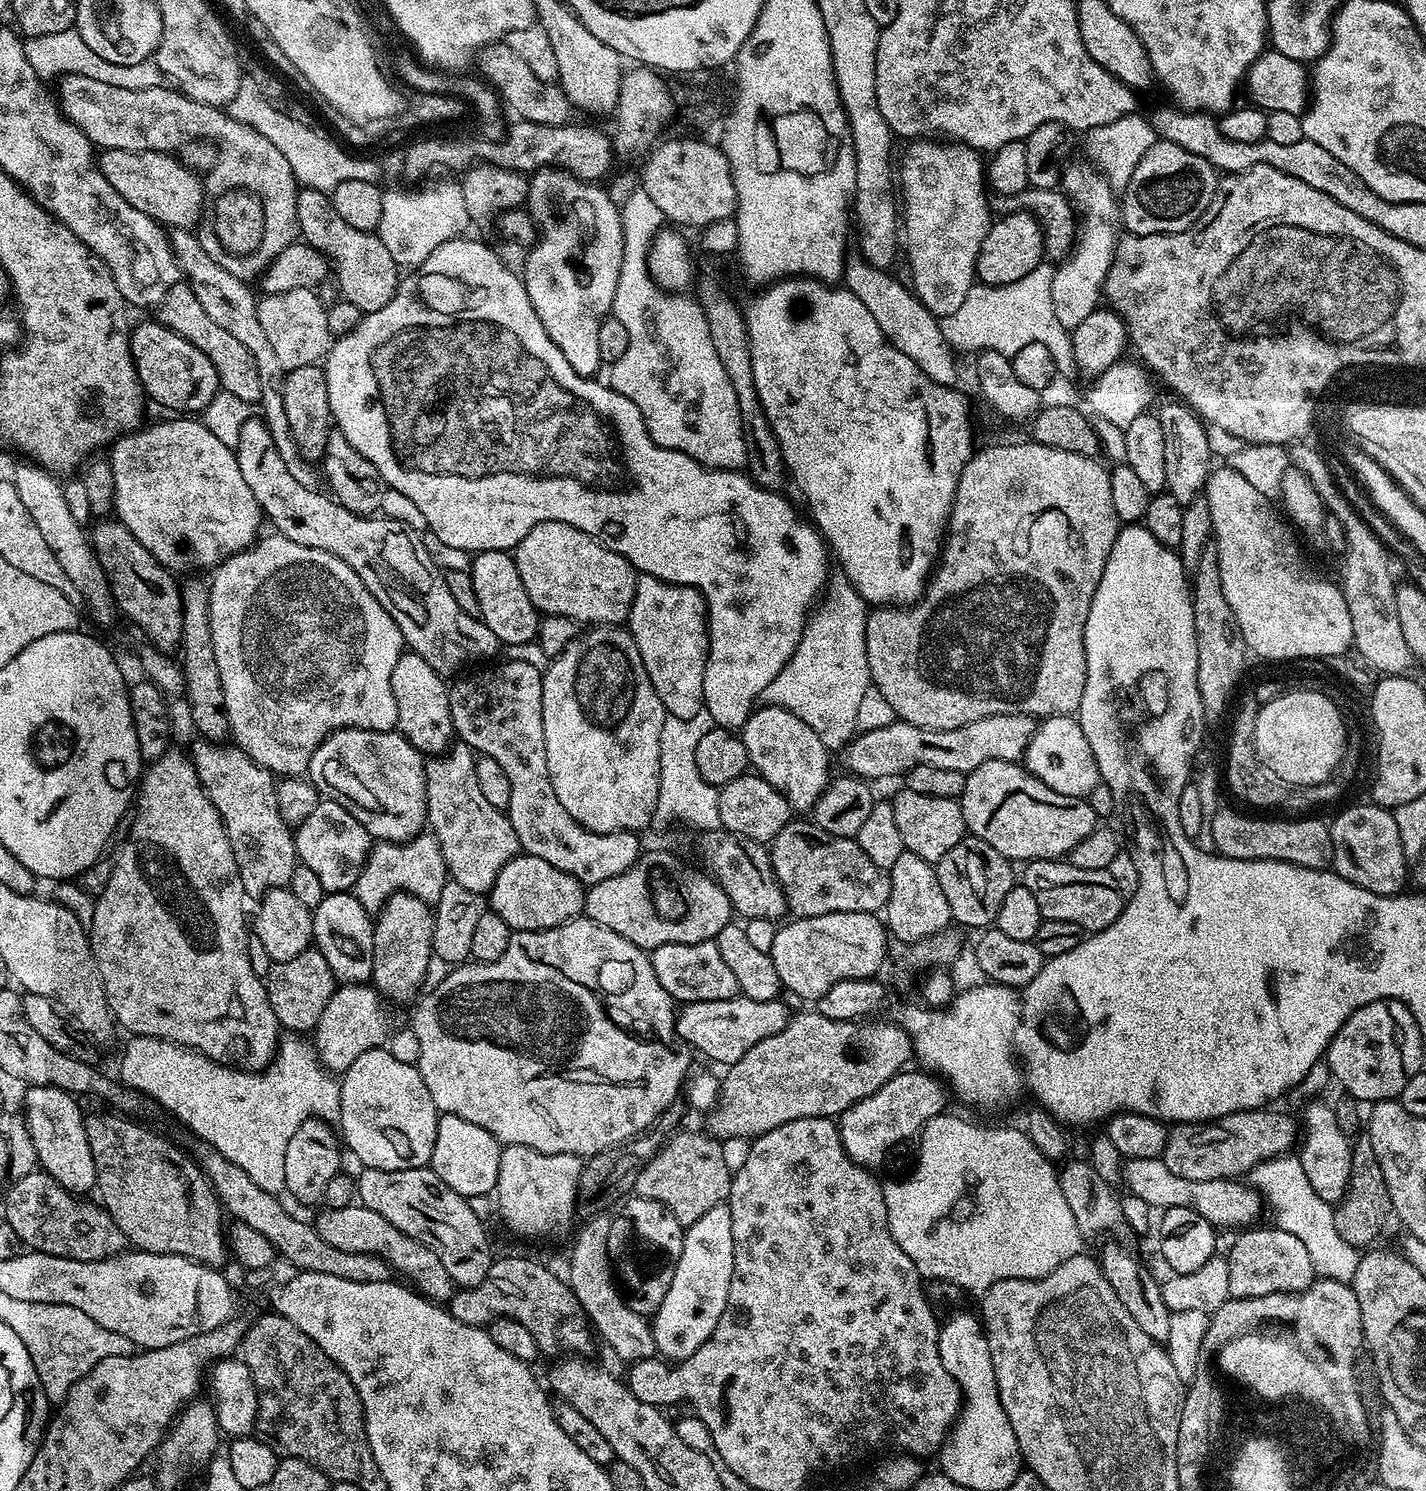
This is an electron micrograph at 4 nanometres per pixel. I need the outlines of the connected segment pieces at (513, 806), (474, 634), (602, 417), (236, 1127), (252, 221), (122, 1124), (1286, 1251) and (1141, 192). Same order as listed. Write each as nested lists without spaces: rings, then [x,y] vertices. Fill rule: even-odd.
[[[504,660],[499,663],[493,668],[484,668],[481,672],[456,678],[461,680],[451,681],[448,705],[455,735],[479,755],[494,758],[494,762],[498,762],[498,766],[506,770],[506,778],[510,778],[510,802],[506,815],[518,834],[521,849],[527,855],[550,862],[550,866],[558,866],[558,870],[568,872],[585,886],[597,884],[626,871],[642,855],[639,840],[641,837],[635,832],[591,832],[589,828],[584,828],[577,820],[570,818],[570,814],[566,814],[562,802],[558,802],[554,794],[546,762],[546,738],[540,701],[544,685],[541,669],[517,660]]]
[[[251,418],[242,426],[240,443],[235,445],[236,461],[240,463],[242,478],[246,478],[246,486],[254,494],[254,498],[260,504],[260,511],[273,524],[279,535],[290,538],[290,542],[298,542],[302,546],[310,546],[322,550],[326,554],[334,554],[354,574],[358,574],[360,581],[374,594],[374,598],[394,618],[394,622],[400,627],[400,633],[404,636],[404,643],[411,651],[417,652],[435,672],[449,674],[459,673],[463,664],[476,660],[479,656],[492,656],[501,651],[500,639],[485,626],[483,620],[476,616],[466,614],[454,597],[450,594],[450,586],[446,586],[444,572],[430,558],[423,539],[412,529],[407,528],[402,522],[373,518],[372,516],[356,516],[350,510],[346,510],[341,504],[337,504],[331,495],[325,494],[316,488],[302,486],[287,470],[286,464],[278,454],[278,448],[274,444],[274,438],[270,438],[270,430],[264,424],[263,419]]]
[[[468,239],[451,240],[438,246],[430,258],[423,260],[415,270],[409,271],[412,272],[409,276],[405,275],[401,279],[394,298],[382,310],[365,315],[352,332],[339,337],[329,347],[322,367],[326,374],[326,390],[330,394],[330,410],[335,427],[344,435],[346,442],[350,442],[350,446],[362,454],[362,458],[370,458],[370,462],[374,462],[387,487],[413,500],[414,506],[422,510],[422,518],[426,518],[427,531],[442,538],[446,546],[454,546],[469,554],[512,550],[522,542],[522,538],[526,538],[526,534],[530,534],[535,524],[557,520],[582,530],[587,536],[593,536],[598,543],[622,554],[632,563],[637,573],[668,580],[671,584],[688,584],[697,588],[704,595],[704,602],[708,606],[704,706],[712,715],[715,727],[743,729],[754,711],[752,700],[759,701],[763,697],[766,686],[770,686],[773,678],[791,660],[809,615],[818,597],[825,591],[830,579],[830,552],[824,537],[811,523],[803,524],[796,517],[791,502],[780,496],[784,494],[763,488],[743,471],[708,468],[678,450],[654,443],[638,406],[634,406],[630,398],[618,394],[607,383],[599,384],[599,379],[578,374],[578,370],[574,370],[566,358],[562,358],[562,350],[554,346],[530,302],[523,279],[517,273],[515,276],[500,261],[494,249],[487,248],[480,240]]]
[[[296,1034],[285,1035],[283,1047],[277,1051],[267,1068],[259,1072],[245,1072],[220,1064],[195,1048],[184,1048],[180,1044],[171,1044],[169,1040],[159,1040],[153,1036],[132,1036],[124,1048],[124,1057],[120,1060],[119,1079],[141,1097],[149,1096],[154,1103],[161,1104],[198,1139],[205,1140],[211,1151],[220,1152],[230,1163],[242,1166],[242,1170],[246,1170],[246,1174],[250,1174],[250,1178],[254,1178],[254,1182],[258,1182],[262,1190],[280,1194],[285,1191],[286,1145],[290,1143],[290,1138],[294,1138],[298,1126],[311,1118],[324,1119],[331,1124],[340,1119],[341,1081],[325,1070],[316,1053],[315,1043],[308,1041],[307,1044],[304,1040],[307,1039]],[[263,1128],[264,1148],[259,1148],[256,1143],[260,1140]]]
[[[61,76],[58,84],[60,84],[60,96],[58,95],[58,107],[74,126],[78,126],[83,130],[93,145],[100,150],[128,149],[131,152],[163,152],[172,154],[180,149],[188,140],[206,140],[211,144],[217,145],[220,151],[218,164],[214,166],[211,172],[206,176],[206,196],[210,203],[206,208],[206,219],[199,225],[198,235],[200,244],[206,250],[206,254],[210,254],[210,258],[214,262],[218,262],[218,266],[222,266],[226,270],[230,270],[230,274],[234,274],[239,280],[252,282],[252,279],[259,277],[267,268],[268,264],[274,258],[278,258],[278,254],[282,254],[282,250],[286,250],[286,246],[290,246],[298,236],[296,222],[296,196],[298,193],[298,181],[294,170],[291,169],[290,163],[286,160],[284,154],[277,147],[273,146],[268,138],[264,138],[256,128],[252,128],[248,124],[244,124],[235,115],[227,116],[224,108],[215,108],[213,104],[203,104],[197,100],[192,100],[183,92],[172,86],[161,86],[158,88],[123,88],[122,86],[110,86],[106,82],[98,82],[94,78],[86,78],[85,76]]]
[[[109,1113],[102,1116],[87,1115],[84,1125],[90,1152],[94,1157],[96,1190],[100,1192],[101,1205],[123,1231],[125,1239],[143,1252],[182,1256],[208,1267],[223,1267],[222,1264],[228,1260],[226,1234],[222,1226],[224,1211],[203,1169],[195,1159],[190,1160],[164,1137],[136,1122],[118,1117],[121,1115]]]
[[[1277,1226],[1256,1227],[1241,1231],[1232,1249],[1226,1252],[1230,1266],[1229,1297],[1236,1299],[1237,1296],[1240,1299],[1237,1301],[1252,1302],[1255,1296],[1272,1296],[1275,1292],[1303,1293],[1317,1279],[1317,1275],[1309,1251],[1302,1246],[1302,1238],[1296,1238],[1293,1233]]]
[[[1157,139],[1134,166],[1130,182],[1122,190],[1122,224],[1133,236],[1181,232],[1210,206],[1218,173],[1212,163],[1169,140]]]

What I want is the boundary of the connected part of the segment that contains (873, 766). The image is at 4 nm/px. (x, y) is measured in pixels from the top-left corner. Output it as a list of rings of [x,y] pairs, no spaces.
[[[997,714],[978,718],[966,726],[954,730],[926,730],[905,720],[883,726],[881,729],[860,732],[848,741],[843,749],[844,764],[849,773],[869,781],[877,782],[883,776],[903,777],[914,766],[938,766],[941,770],[958,770],[962,773],[973,772],[991,760],[1019,761],[1028,751],[1038,724],[1027,714]]]

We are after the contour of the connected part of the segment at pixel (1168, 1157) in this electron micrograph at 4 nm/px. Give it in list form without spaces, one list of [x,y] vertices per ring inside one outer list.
[[[1255,1108],[1224,1115],[1220,1122],[1203,1126],[1175,1123],[1168,1131],[1161,1160],[1168,1170],[1187,1181],[1239,1179],[1264,1160],[1288,1151],[1297,1143],[1300,1124],[1275,1108]]]

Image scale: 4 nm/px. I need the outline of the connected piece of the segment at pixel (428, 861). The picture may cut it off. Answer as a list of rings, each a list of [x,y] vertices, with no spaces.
[[[421,834],[405,844],[373,843],[369,847],[364,869],[356,880],[354,895],[358,902],[362,902],[365,910],[373,914],[379,913],[396,892],[409,892],[422,903],[435,906],[442,894],[442,886],[449,882],[448,867],[442,858],[442,846],[438,846],[438,838],[431,834]]]

